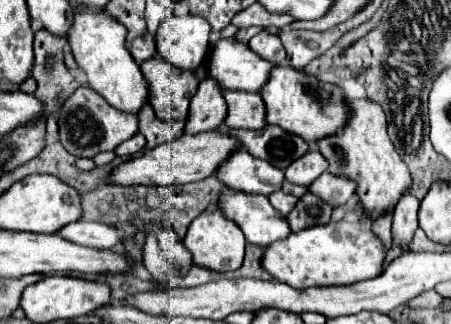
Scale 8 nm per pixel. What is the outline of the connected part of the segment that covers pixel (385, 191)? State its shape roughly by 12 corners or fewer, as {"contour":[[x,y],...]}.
{"contour":[[346,98],[350,120],[318,144],[330,172],[384,212],[410,172],[372,100]]}

